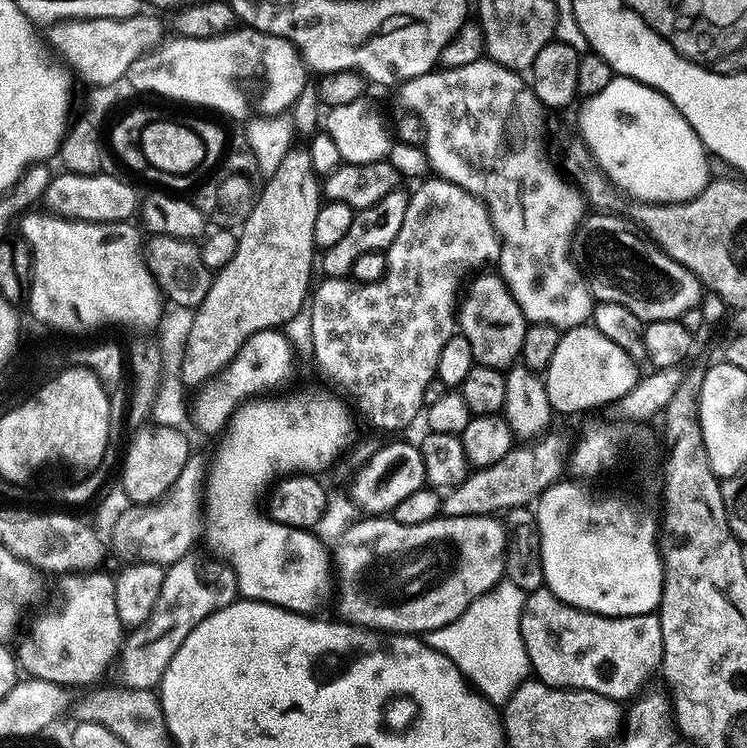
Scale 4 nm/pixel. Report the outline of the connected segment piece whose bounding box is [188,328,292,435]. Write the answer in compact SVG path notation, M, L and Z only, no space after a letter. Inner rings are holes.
M267 328L245 340L239 352L220 373L205 381L196 403L192 402L188 418L191 425L204 434L217 435L227 427L232 414L244 400L265 393L284 381L292 368L292 348L279 329Z

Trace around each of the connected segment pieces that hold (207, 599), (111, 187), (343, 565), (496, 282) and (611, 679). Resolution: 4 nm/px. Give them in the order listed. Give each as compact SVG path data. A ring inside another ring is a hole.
M189 554L166 568L162 590L150 618L127 633L120 650L118 664L124 667L123 683L127 687L155 689L166 674L166 666L170 666L170 658L178 654L178 646L186 642L190 630L237 599L236 576L232 569L219 559L207 559Z
M61 171L52 181L42 188L42 204L53 216L66 220L85 220L87 224L111 224L128 222L137 215L138 195L124 180L116 176L83 176L73 172ZM48 207L48 208L47 208Z
M376 514L371 518L360 518L340 536L336 549L331 549L330 560L334 565L334 596L336 592L336 608L340 611L339 619L345 624L354 624L358 628L367 628L385 634L427 634L454 622L482 594L499 584L505 575L506 528L499 524L495 515L484 516L447 516L441 514L430 522L418 522L418 526L402 526L402 522L389 518L384 514Z
M488 274L477 275L480 277L467 285L459 301L458 332L466 338L466 342L470 342L477 364L507 370L520 360L522 338L526 338L530 321L522 314L504 279L499 274L484 275Z
M547 586L525 595L520 629L535 679L552 688L590 690L628 702L664 663L659 615L603 616L587 612L562 602Z

